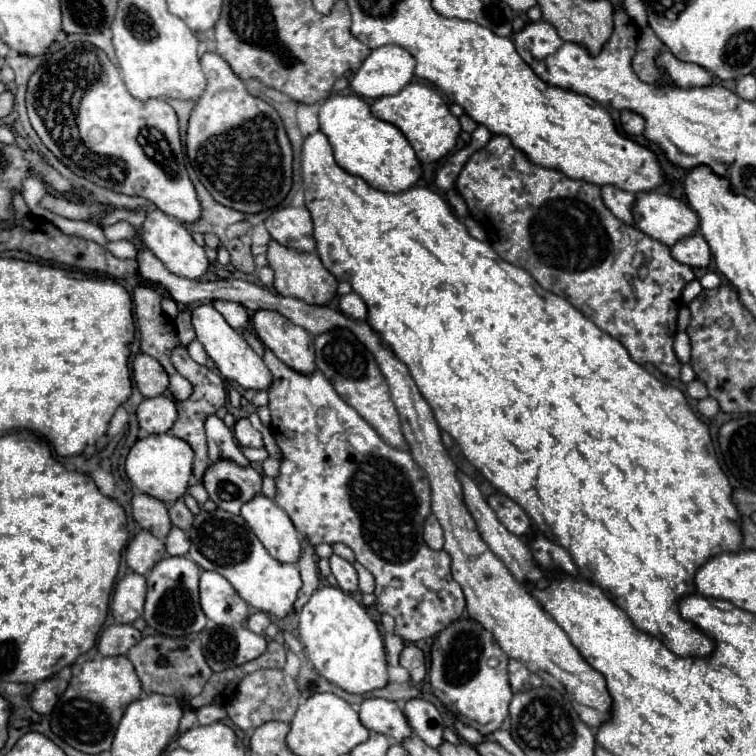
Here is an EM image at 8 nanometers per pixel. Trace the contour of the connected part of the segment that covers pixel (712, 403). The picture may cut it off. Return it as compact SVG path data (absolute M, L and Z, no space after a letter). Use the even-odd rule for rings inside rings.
M704 398L704 400L698 400L698 412L700 412L702 416L712 418L712 416L716 416L716 414L718 414L718 410L720 410L718 400L714 400L714 398Z

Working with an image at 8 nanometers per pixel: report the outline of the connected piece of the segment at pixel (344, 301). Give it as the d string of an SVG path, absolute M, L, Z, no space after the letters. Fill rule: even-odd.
M350 292L340 298L340 310L354 320L366 320L366 316L368 316L368 308L356 292Z

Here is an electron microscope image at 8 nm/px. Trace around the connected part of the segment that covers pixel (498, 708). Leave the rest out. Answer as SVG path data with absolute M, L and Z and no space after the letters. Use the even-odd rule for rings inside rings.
M462 618L444 628L430 654L430 686L444 706L456 708L456 718L482 734L498 730L508 716L512 690L508 682L508 656L500 650L494 636L476 620ZM476 694L484 694L484 702Z

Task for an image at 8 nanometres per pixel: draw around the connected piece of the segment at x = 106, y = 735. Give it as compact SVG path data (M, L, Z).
M96 647L72 666L72 680L52 712L52 732L72 748L86 754L110 750L122 712L142 694L140 680L126 656L102 656Z

